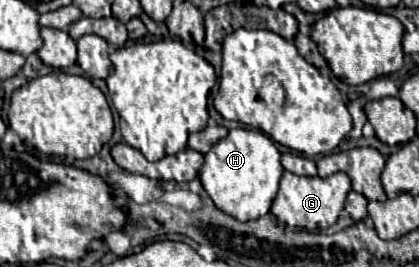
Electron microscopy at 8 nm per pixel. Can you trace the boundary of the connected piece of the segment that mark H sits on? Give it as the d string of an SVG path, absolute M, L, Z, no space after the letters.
M234 128L206 154L200 180L204 190L222 212L246 222L256 220L270 210L282 172L284 168L280 164L280 152L268 136L258 130Z

